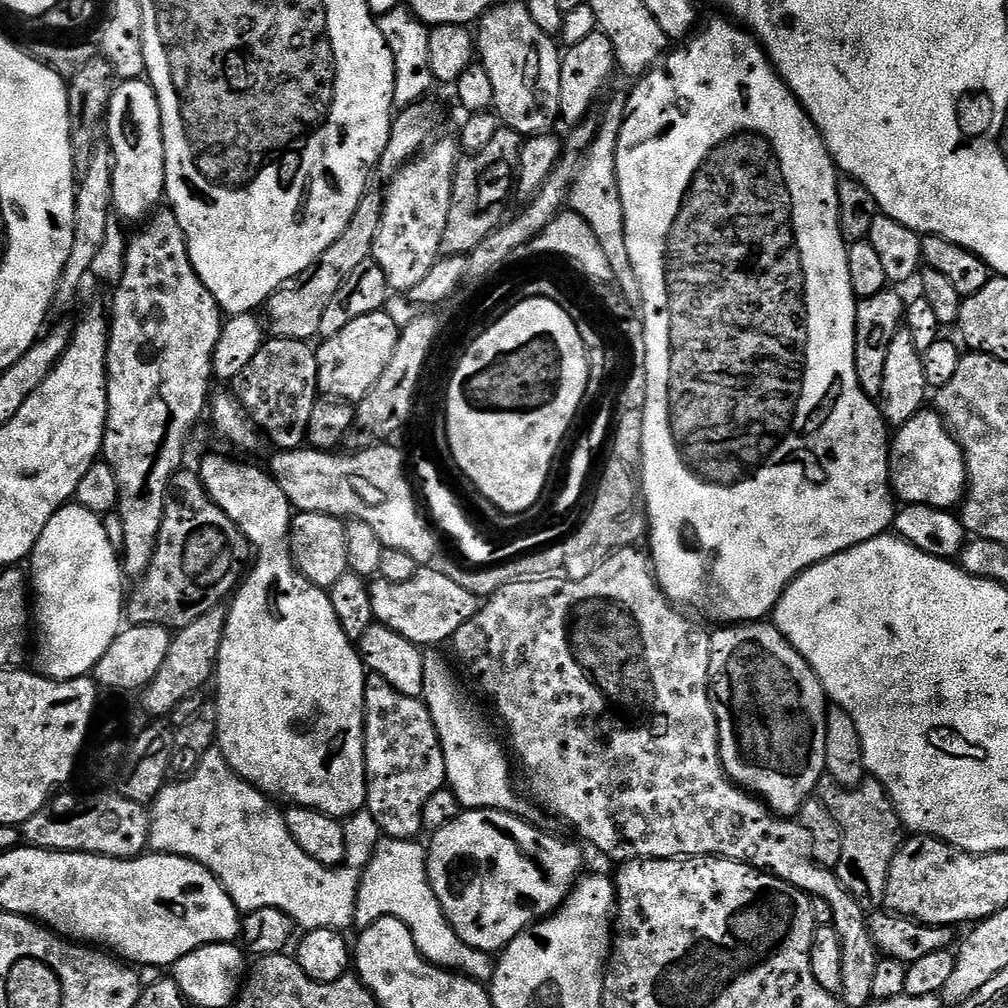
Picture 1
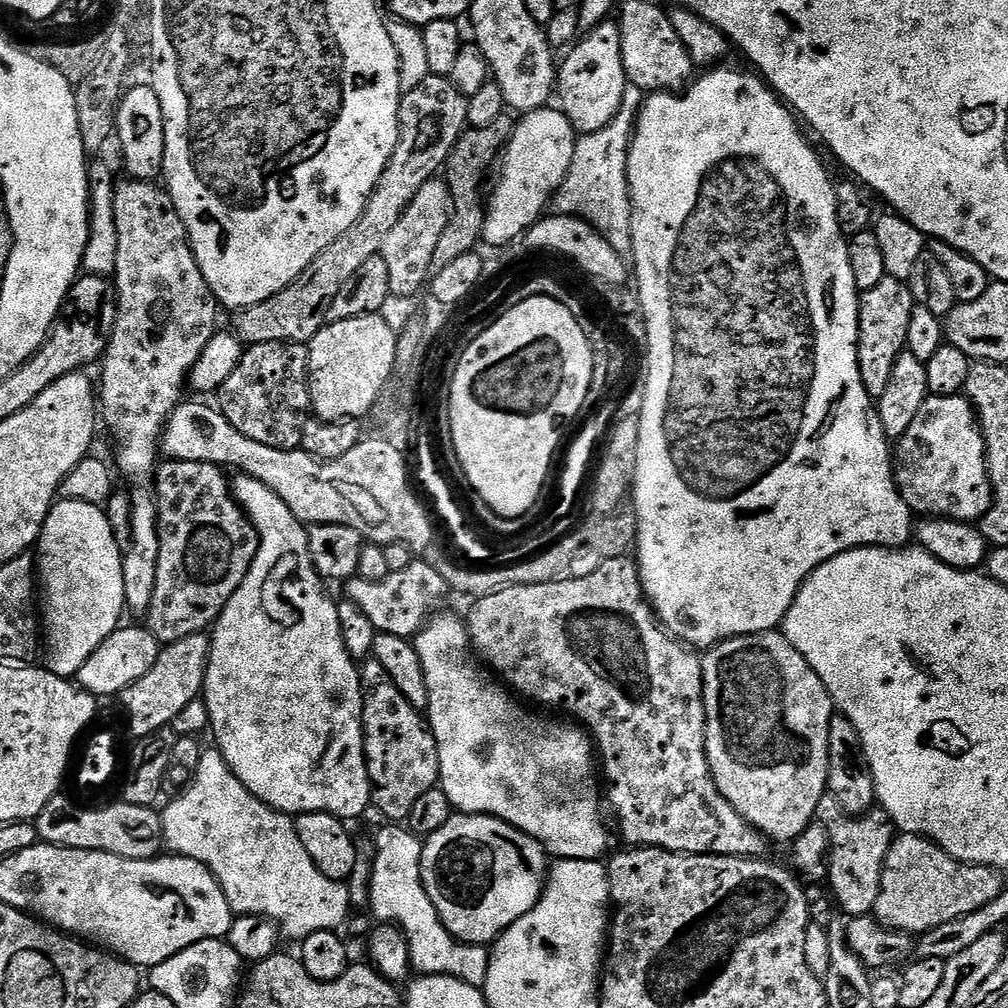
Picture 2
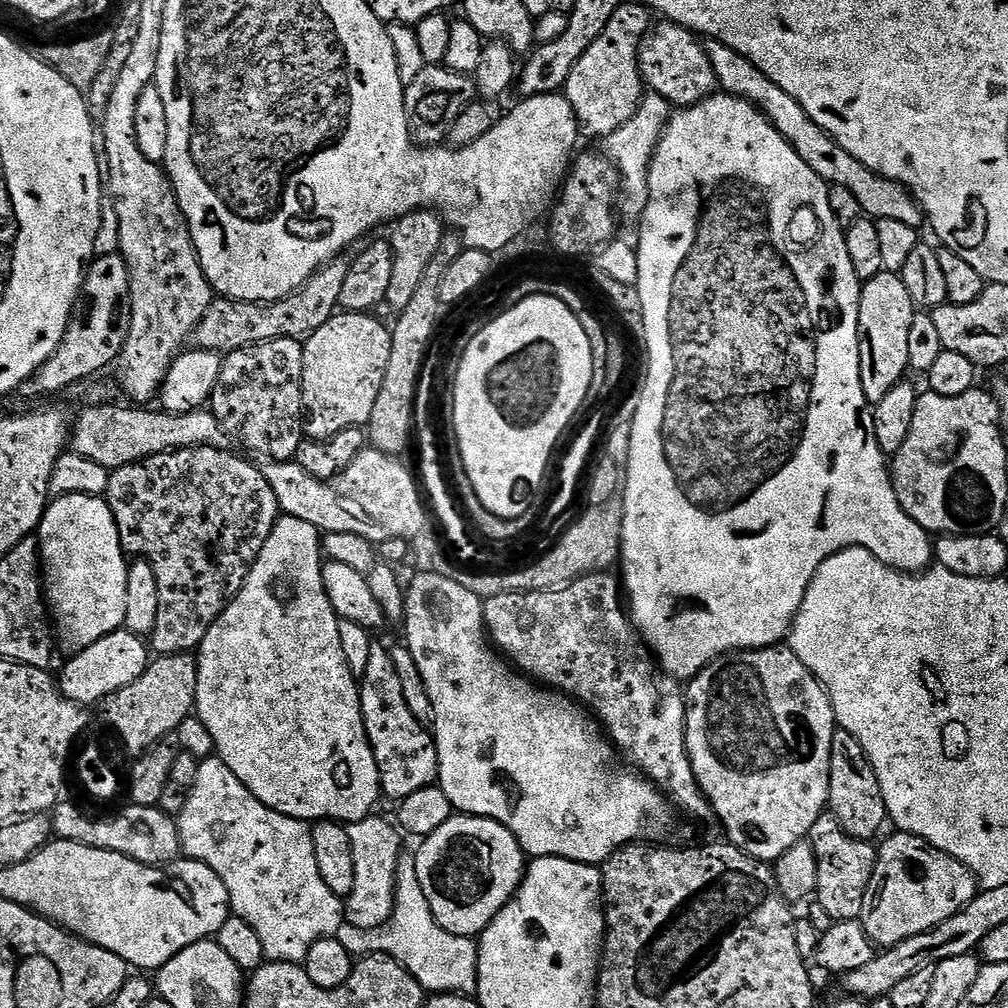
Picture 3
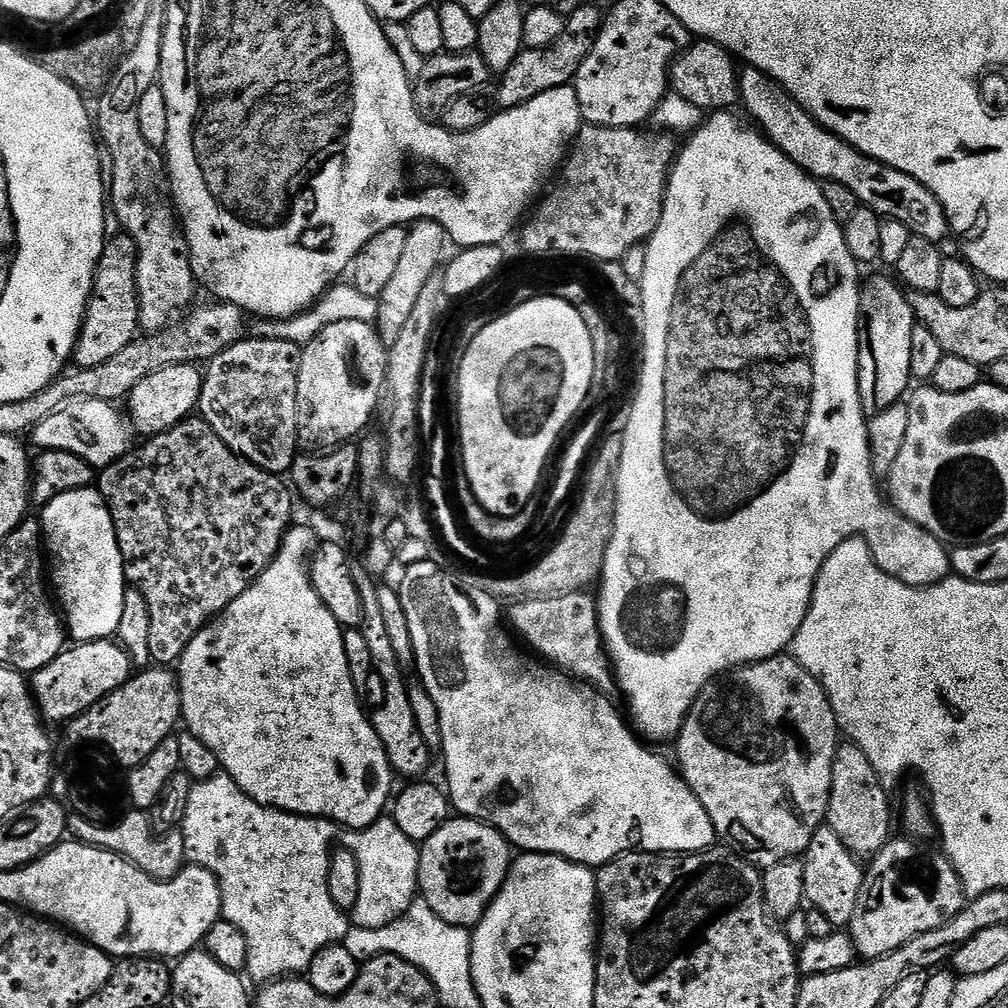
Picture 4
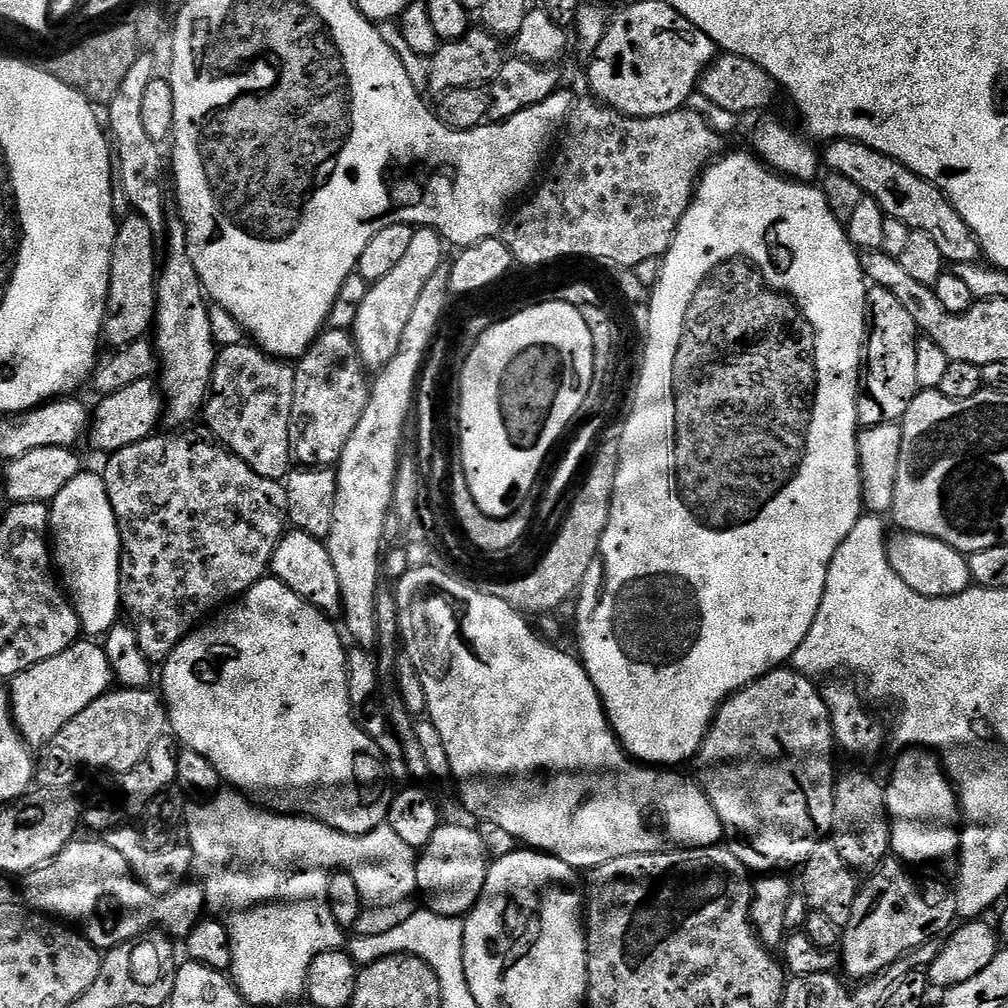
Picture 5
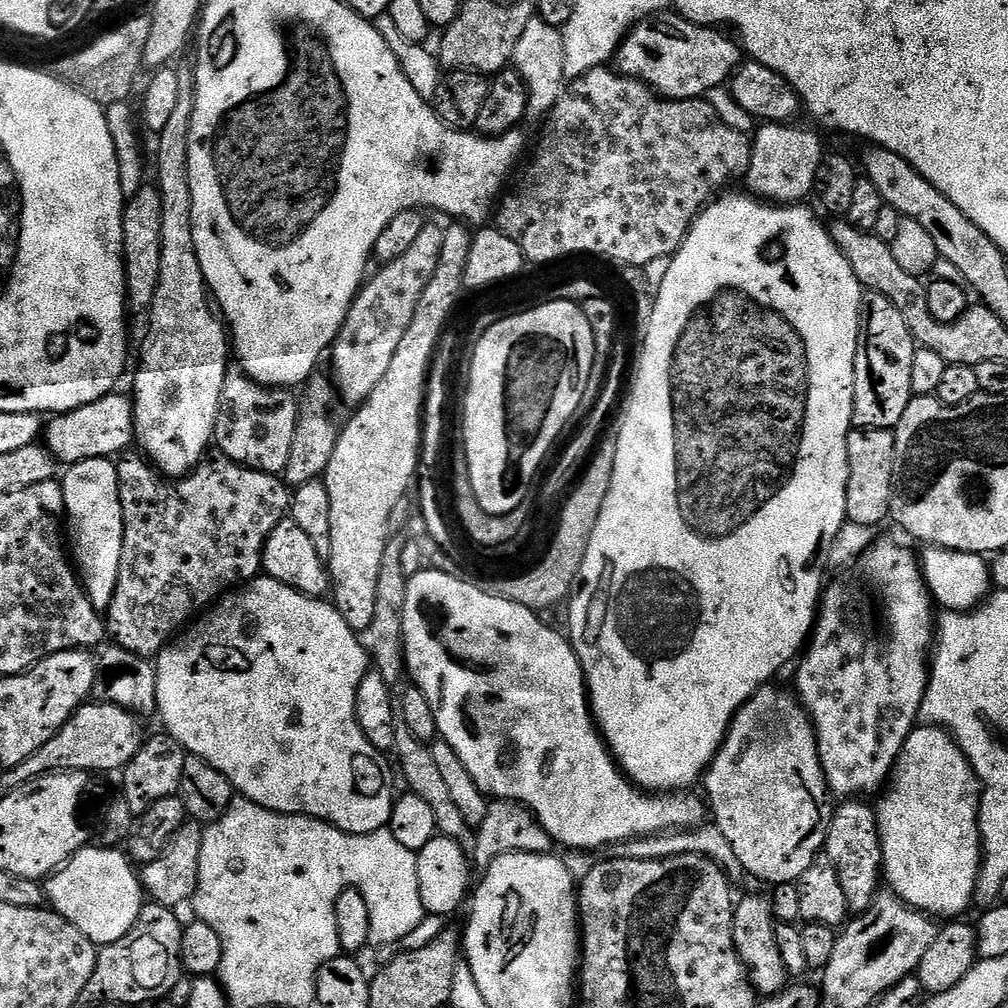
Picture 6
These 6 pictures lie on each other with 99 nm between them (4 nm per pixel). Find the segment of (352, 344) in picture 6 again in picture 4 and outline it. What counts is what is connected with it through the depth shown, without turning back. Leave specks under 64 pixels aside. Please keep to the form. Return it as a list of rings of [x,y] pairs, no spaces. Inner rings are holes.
[[[417,220],[408,228],[402,259],[399,260],[397,270],[391,276],[386,290],[382,290],[378,298],[379,306],[374,327],[380,333],[380,338],[385,345],[390,346],[398,342],[398,334],[402,330],[402,325],[407,322],[410,313],[414,310],[414,305],[418,303],[418,297],[422,295],[426,281],[434,278],[441,271],[442,261],[445,259],[444,244],[446,245],[446,237],[442,226],[438,226],[438,222]],[[440,259],[442,259],[441,264]]]

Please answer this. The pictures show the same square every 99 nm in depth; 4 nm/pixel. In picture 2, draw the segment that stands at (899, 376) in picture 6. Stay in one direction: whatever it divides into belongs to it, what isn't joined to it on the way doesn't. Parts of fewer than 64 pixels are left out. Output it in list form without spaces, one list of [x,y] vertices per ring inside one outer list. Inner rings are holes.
[[[884,276],[878,286],[862,293],[860,298],[860,342],[857,344],[862,386],[868,395],[879,398],[882,390],[890,386],[890,370],[906,348],[906,330],[910,327],[910,314],[914,307],[912,292],[903,280]]]

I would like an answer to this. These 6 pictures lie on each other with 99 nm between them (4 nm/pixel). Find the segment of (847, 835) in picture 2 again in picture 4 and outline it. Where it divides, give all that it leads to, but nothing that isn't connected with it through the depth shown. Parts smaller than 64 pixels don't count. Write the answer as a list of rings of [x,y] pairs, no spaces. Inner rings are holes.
[[[821,826],[810,838],[810,846],[802,854],[804,861],[804,899],[811,907],[822,910],[830,918],[833,929],[847,929],[854,918],[854,906],[858,906],[858,894],[862,890],[865,865],[846,846],[834,830]]]

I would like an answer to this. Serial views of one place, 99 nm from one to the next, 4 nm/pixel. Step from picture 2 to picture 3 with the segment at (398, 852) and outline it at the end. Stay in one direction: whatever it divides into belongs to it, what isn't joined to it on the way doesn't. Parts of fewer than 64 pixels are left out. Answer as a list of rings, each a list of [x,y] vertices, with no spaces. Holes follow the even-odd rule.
[[[408,854],[401,855],[396,871],[396,897],[392,916],[386,925],[387,932],[388,937],[385,938],[383,947],[407,972],[414,974],[425,993],[455,994],[469,998],[476,996],[477,941],[471,936],[455,936],[450,934],[450,930],[442,930],[442,926],[438,926],[430,910],[430,902],[426,902],[426,894],[422,894],[415,859]]]

